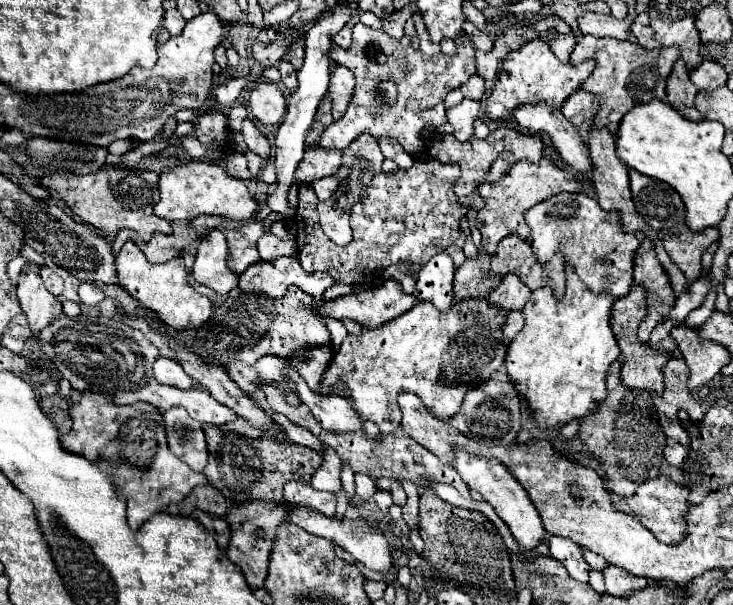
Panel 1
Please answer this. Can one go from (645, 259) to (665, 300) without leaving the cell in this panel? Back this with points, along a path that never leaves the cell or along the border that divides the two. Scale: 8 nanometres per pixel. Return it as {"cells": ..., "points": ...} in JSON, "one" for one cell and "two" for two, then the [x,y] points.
{"cells":"one","points":[[648,281]]}

